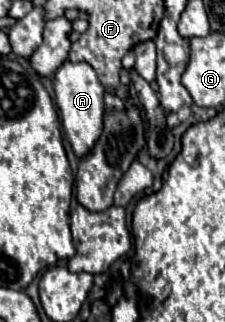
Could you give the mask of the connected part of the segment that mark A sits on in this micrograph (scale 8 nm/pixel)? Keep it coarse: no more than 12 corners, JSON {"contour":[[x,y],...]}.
{"contour":[[88,63],[54,75],[62,129],[78,159],[104,127],[104,87]]}

